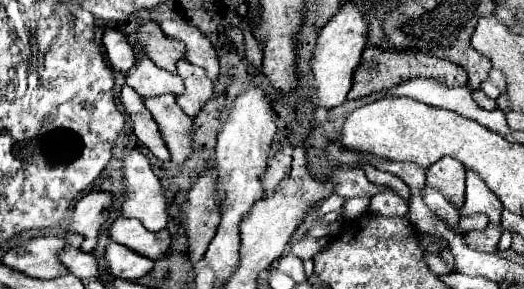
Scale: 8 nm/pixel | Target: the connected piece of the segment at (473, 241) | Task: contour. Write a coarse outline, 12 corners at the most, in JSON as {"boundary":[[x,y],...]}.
{"boundary":[[488,224],[482,232],[466,232],[466,246],[494,252],[502,228]]}

